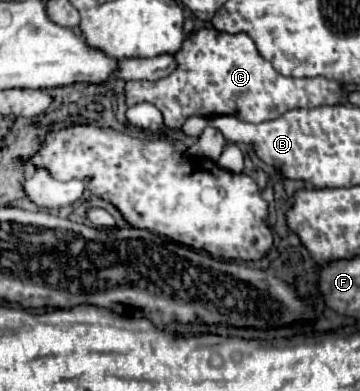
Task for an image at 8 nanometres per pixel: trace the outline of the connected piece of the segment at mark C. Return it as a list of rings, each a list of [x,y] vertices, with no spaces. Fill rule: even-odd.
[[[202,28],[186,36],[182,48],[174,54],[178,68],[156,82],[132,80],[126,82],[128,106],[150,102],[162,116],[170,130],[180,130],[190,116],[226,114],[248,122],[274,120],[294,108],[316,108],[324,104],[342,102],[342,86],[322,76],[316,78],[286,78],[258,54],[254,40],[248,34],[228,34],[216,28]]]

